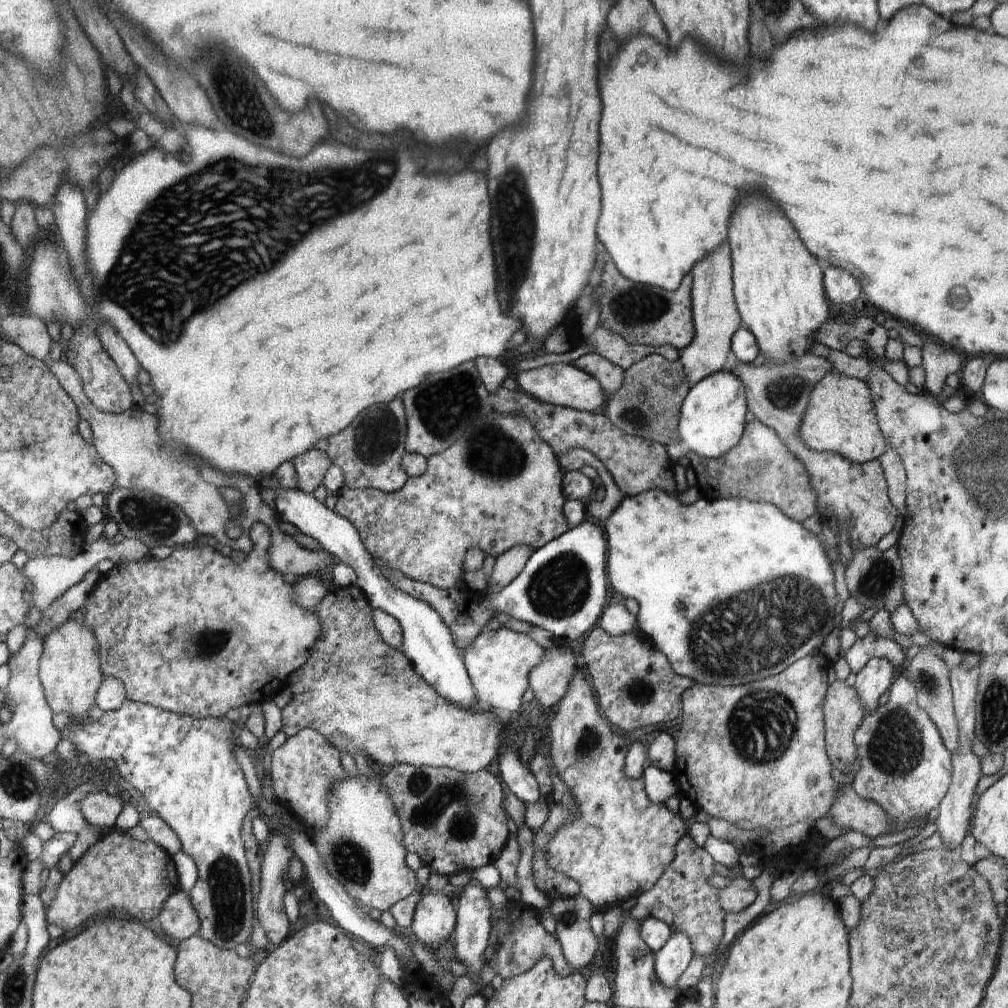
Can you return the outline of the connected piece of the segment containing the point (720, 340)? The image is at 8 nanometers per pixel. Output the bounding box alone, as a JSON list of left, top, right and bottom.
[680,242,743,386]

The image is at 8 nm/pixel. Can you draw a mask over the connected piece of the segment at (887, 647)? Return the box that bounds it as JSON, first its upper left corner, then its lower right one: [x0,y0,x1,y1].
[842,631,907,675]

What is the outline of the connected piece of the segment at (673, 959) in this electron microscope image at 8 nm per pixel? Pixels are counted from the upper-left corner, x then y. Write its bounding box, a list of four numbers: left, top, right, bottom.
[655,933,694,990]

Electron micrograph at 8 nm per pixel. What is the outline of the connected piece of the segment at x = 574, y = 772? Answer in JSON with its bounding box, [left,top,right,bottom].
[545,671,686,911]

